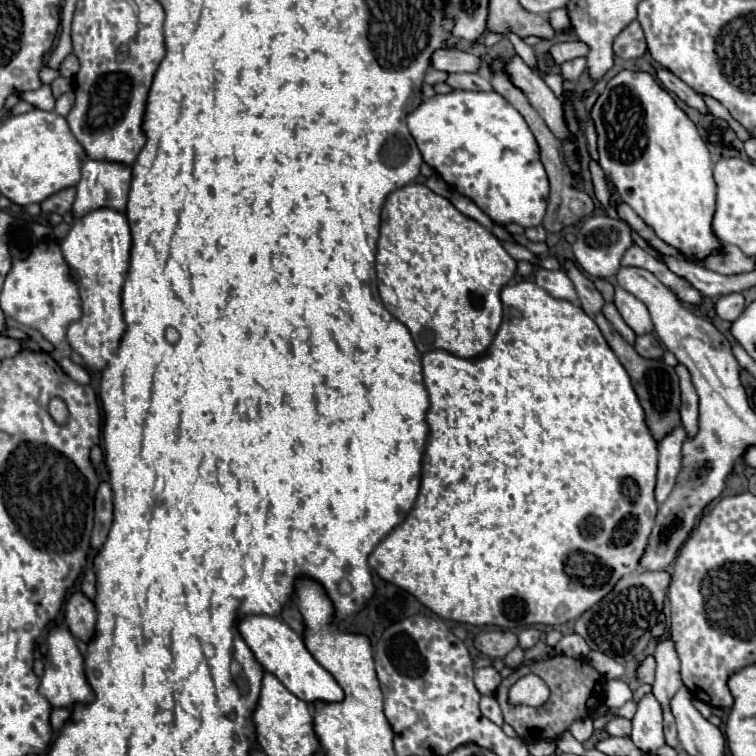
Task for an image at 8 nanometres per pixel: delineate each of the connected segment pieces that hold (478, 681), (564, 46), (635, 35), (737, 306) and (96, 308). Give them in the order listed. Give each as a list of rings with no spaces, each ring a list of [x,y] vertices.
[[[487,666],[487,668],[479,668],[475,670],[475,686],[481,694],[487,694],[487,696],[493,696],[497,686],[501,682],[501,676],[495,668]]]
[[[565,40],[565,42],[557,42],[551,50],[549,50],[551,58],[561,64],[565,60],[573,60],[579,56],[587,56],[589,54],[589,46],[585,46],[585,42],[581,40]]]
[[[633,20],[617,38],[613,44],[613,50],[617,56],[621,58],[639,58],[645,54],[647,46],[645,46],[645,36],[643,36],[643,28],[637,20]]]
[[[725,294],[715,302],[717,316],[727,322],[735,322],[745,308],[745,300],[741,294]]]
[[[97,208],[77,218],[65,240],[61,252],[71,270],[73,282],[79,284],[83,316],[67,326],[67,342],[87,362],[89,368],[101,370],[111,356],[115,356],[119,340],[125,332],[121,310],[121,290],[129,270],[131,230],[123,212],[111,208]]]

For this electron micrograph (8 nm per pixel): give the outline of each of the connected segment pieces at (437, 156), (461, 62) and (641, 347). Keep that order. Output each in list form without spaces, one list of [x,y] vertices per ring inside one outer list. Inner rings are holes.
[[[495,90],[435,94],[407,114],[407,126],[423,160],[455,192],[471,198],[495,224],[519,224],[523,228],[541,224],[547,208],[549,182],[539,158],[539,146],[525,118],[501,94]],[[455,152],[467,156],[459,168],[451,164]]]
[[[439,48],[431,58],[431,68],[441,72],[479,72],[479,64],[481,60],[477,56],[461,50]]]
[[[641,334],[635,340],[635,350],[643,356],[643,358],[661,358],[663,356],[663,346],[661,342],[655,338],[655,334]]]

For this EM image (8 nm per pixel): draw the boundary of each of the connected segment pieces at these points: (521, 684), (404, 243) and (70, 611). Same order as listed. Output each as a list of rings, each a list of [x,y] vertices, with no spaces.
[[[527,674],[519,678],[509,690],[511,704],[525,704],[525,706],[537,708],[537,706],[543,706],[547,698],[549,698],[549,688],[535,674]]]
[[[409,184],[409,186],[403,186],[403,188],[389,194],[389,198],[383,206],[381,236],[379,236],[379,242],[377,242],[377,280],[379,280],[377,284],[379,284],[379,294],[381,294],[381,300],[383,300],[385,308],[399,322],[403,322],[409,328],[409,332],[413,336],[413,342],[415,342],[415,346],[421,354],[431,352],[431,350],[445,350],[445,352],[451,352],[459,358],[475,358],[475,356],[483,354],[489,348],[489,344],[495,338],[495,334],[499,330],[499,324],[501,324],[501,308],[503,306],[499,302],[499,292],[515,276],[515,272],[517,272],[517,262],[505,252],[501,242],[487,228],[483,228],[479,222],[463,216],[447,198],[437,196],[435,192],[431,192],[423,184]]]
[[[75,592],[69,596],[65,604],[65,622],[73,636],[81,638],[83,642],[89,642],[97,622],[97,614],[93,602],[83,592]]]

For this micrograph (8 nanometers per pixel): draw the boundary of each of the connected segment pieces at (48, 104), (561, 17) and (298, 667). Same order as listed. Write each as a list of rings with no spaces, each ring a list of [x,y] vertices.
[[[43,84],[35,92],[23,92],[19,96],[23,100],[27,100],[29,104],[33,104],[35,108],[41,108],[41,110],[47,110],[47,112],[51,112],[55,108],[55,98],[51,94],[51,86],[49,84]]]
[[[559,8],[559,10],[553,10],[549,14],[549,22],[555,30],[555,34],[563,34],[565,30],[569,30],[571,22],[569,22],[569,16],[567,16],[567,10],[565,8]]]
[[[249,616],[241,620],[239,632],[251,648],[251,652],[255,654],[255,658],[259,660],[259,664],[265,666],[267,672],[277,676],[279,682],[299,700],[311,706],[315,702],[343,702],[345,694],[337,680],[313,658],[313,654],[309,654],[305,640],[299,634],[295,634],[283,620],[271,616]]]

